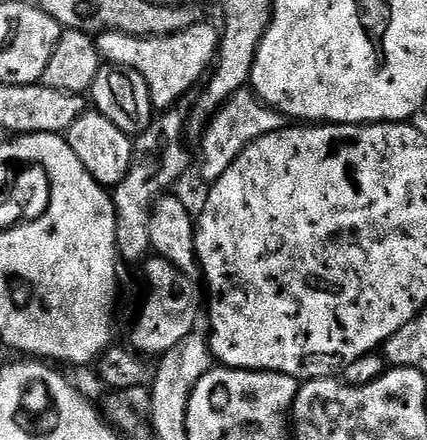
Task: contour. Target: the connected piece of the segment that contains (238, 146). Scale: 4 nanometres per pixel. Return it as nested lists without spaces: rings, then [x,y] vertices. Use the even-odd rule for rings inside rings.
[[[251,88],[241,89],[229,98],[217,113],[211,118],[209,125],[205,128],[202,140],[202,157],[200,175],[211,185],[228,171],[236,158],[252,144],[256,139],[266,134],[278,133],[289,126],[289,118],[281,112],[263,104],[257,94]]]

